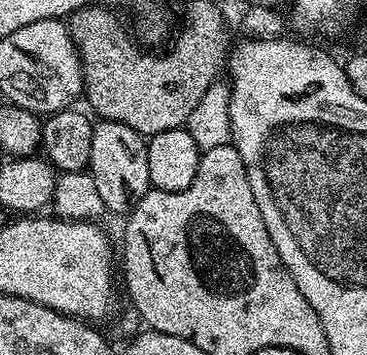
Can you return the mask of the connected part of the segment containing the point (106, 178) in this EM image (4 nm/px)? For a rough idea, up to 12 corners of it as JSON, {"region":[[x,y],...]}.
{"region":[[94,126],[87,170],[106,212],[128,216],[151,190],[146,136]]}

